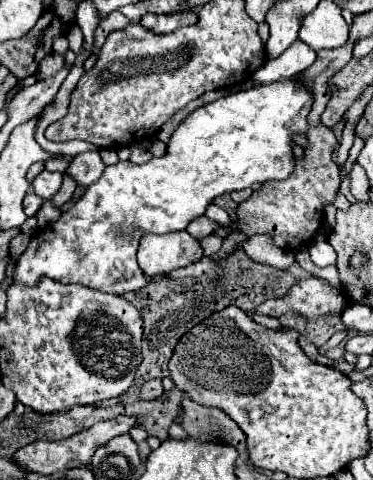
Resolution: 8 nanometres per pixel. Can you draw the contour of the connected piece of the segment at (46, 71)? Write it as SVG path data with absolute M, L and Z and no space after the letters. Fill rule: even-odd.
M53 52L51 56L45 56L39 64L39 70L35 74L37 80L43 80L43 78L49 78L53 74L57 74L57 70L61 70L65 64L63 64L63 56L59 56L57 52Z

